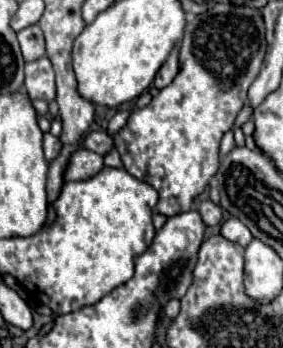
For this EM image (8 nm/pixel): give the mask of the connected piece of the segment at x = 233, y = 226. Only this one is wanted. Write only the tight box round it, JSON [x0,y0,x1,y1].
[221,218,253,246]

